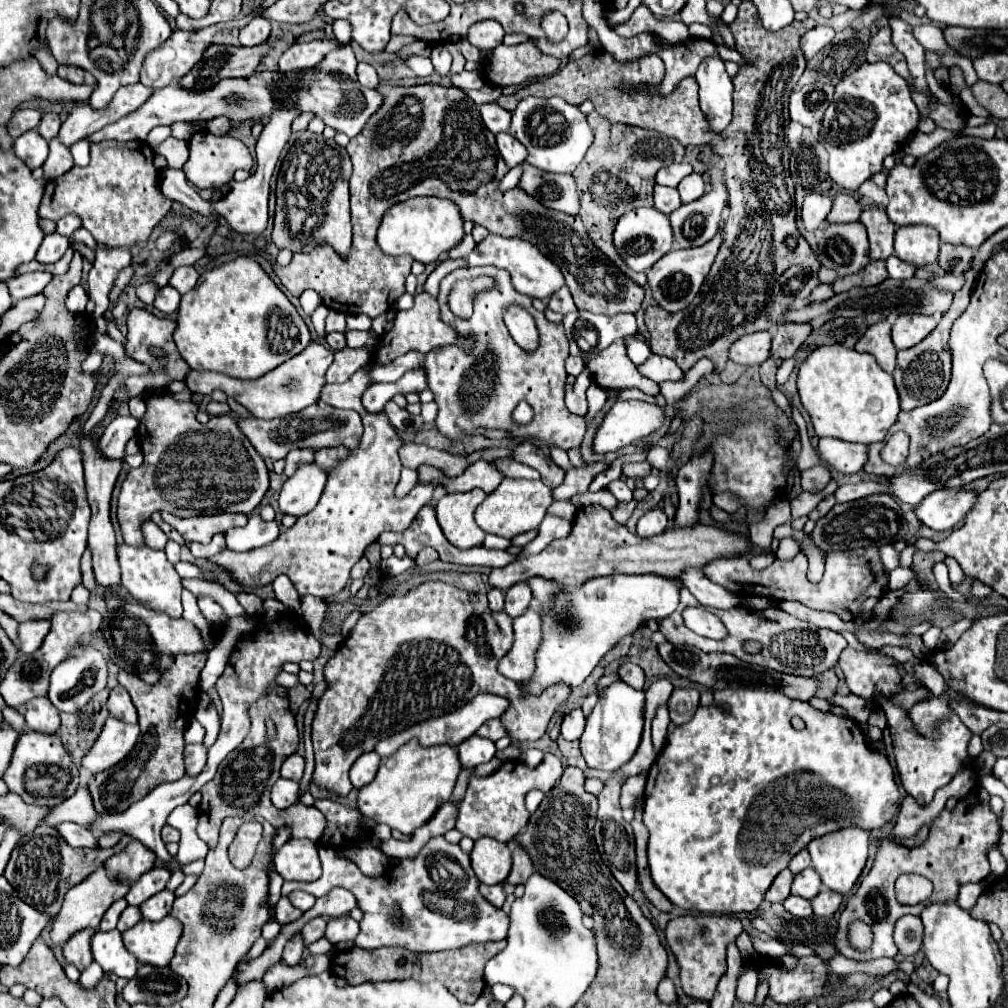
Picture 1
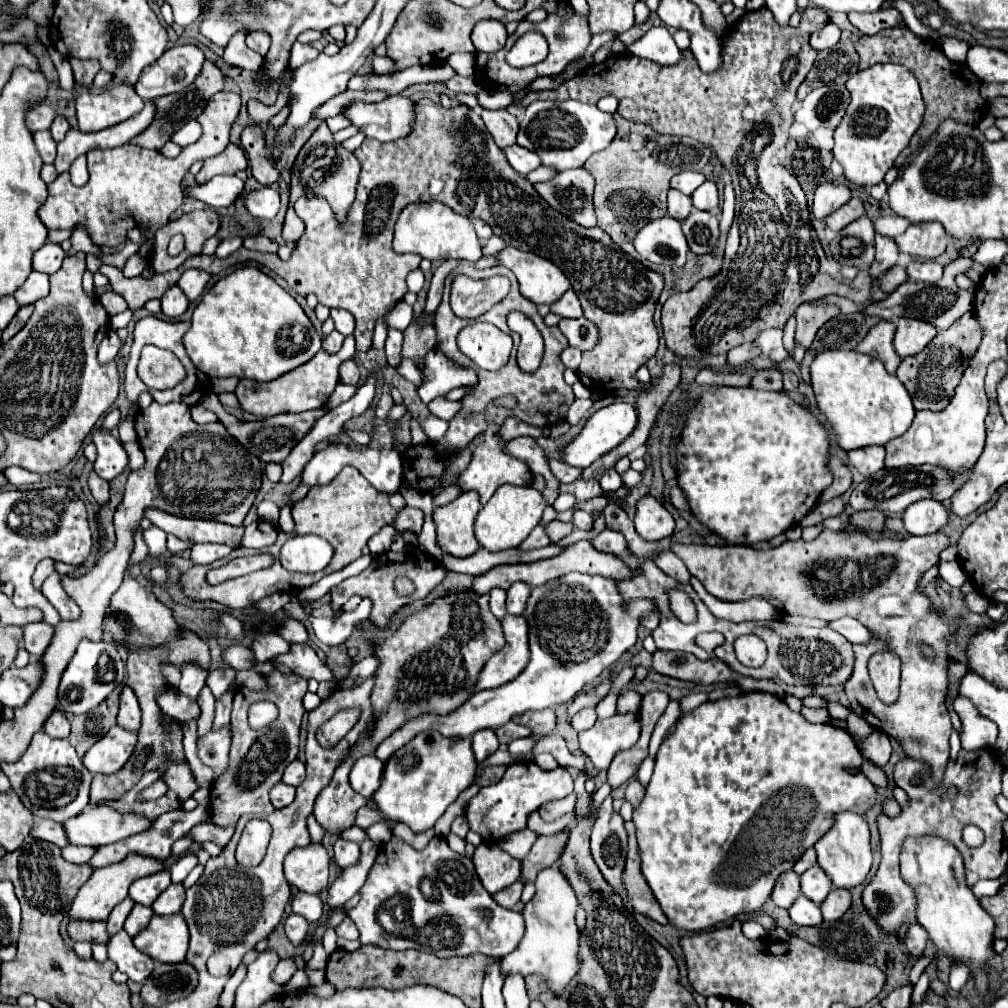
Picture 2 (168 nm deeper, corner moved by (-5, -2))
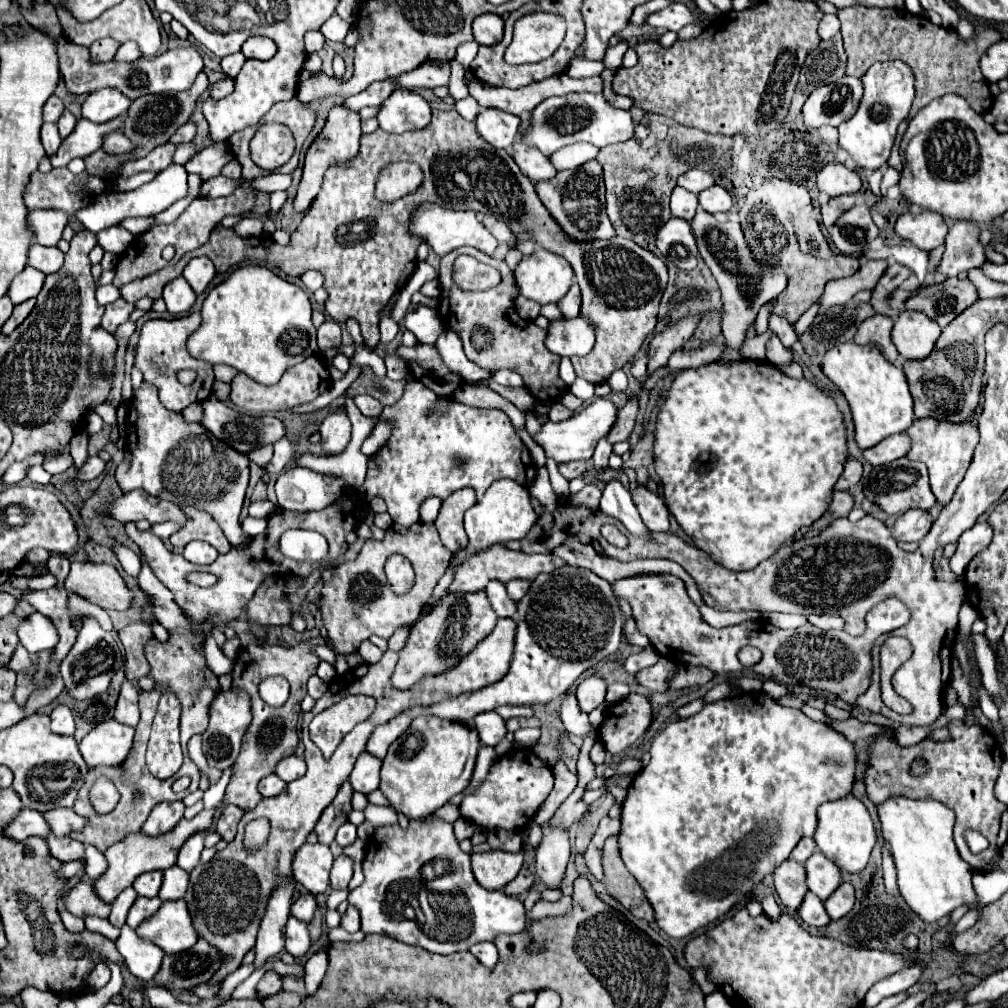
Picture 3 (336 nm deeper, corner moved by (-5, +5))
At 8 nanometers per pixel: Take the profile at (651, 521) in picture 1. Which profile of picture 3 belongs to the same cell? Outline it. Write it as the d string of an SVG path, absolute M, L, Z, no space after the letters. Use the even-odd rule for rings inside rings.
M638 486L632 490L632 500L650 532L668 532L670 514L658 494L650 492L646 486Z

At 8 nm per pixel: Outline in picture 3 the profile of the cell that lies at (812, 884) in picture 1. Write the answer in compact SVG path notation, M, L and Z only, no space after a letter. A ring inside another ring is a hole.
M814 852L814 856L808 858L806 884L812 894L816 894L820 900L826 900L840 886L840 882L840 870L832 860L820 852Z

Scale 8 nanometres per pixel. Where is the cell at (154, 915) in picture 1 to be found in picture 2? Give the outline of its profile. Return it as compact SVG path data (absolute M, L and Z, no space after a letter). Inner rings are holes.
M172 883L168 891L160 893L160 899L156 899L152 909L156 915L170 915L170 913L178 913L182 903L184 903L184 885Z

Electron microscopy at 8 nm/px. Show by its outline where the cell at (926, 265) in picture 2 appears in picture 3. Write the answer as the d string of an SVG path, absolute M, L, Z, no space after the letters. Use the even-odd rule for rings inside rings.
M958 220L954 228L960 228L960 234L948 234L944 256L936 272L944 276L958 276L964 270L978 268L984 262L984 246L978 242L976 222Z

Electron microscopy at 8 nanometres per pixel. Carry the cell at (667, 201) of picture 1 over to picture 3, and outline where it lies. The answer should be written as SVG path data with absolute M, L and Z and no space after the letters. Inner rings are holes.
M676 186L670 198L670 208L672 208L672 216L684 218L684 220L692 220L696 214L696 206L698 206L698 196Z

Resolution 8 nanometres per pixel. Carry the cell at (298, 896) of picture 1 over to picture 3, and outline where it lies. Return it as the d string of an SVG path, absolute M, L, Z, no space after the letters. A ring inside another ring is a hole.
M302 894L292 904L292 916L302 920L302 922L310 922L314 918L316 908L318 908L316 896L314 894Z

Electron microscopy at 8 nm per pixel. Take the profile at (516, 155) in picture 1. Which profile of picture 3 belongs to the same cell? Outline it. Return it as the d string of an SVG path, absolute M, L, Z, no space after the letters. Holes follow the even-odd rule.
M522 140L514 142L514 162L520 166L520 170L536 184L540 180L548 180L556 176L554 166L550 160L536 148L524 144Z

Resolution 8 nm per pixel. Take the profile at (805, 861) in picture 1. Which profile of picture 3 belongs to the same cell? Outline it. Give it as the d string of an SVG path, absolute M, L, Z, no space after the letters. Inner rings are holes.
M802 838L802 840L798 842L798 846L792 850L792 858L794 858L796 862L804 864L804 862L814 854L814 850L816 850L814 840L812 840L812 838Z

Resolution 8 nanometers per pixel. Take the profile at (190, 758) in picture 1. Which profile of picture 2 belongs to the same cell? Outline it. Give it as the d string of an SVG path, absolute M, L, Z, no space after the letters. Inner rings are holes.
M230 725L210 731L206 737L198 739L198 757L202 759L204 765L212 769L224 769L226 757L230 753L230 743L232 743Z

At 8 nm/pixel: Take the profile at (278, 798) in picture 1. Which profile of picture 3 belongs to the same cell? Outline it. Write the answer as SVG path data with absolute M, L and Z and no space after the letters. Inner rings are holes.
M276 774L266 776L266 778L260 780L260 784L258 784L258 790L260 790L262 796L278 796L284 788L286 788L286 782L280 780Z

